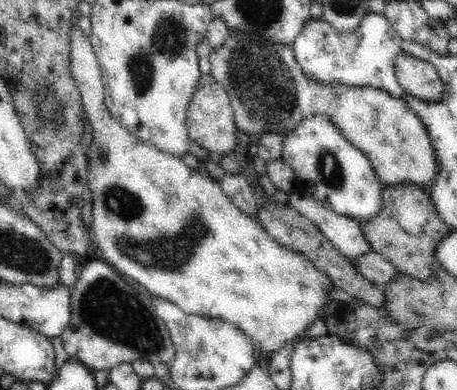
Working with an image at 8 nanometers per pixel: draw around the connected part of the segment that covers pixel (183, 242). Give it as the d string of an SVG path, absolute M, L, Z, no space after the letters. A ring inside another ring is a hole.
M74 22L70 28L70 68L72 71L73 79L80 89L82 97L82 106L86 113L86 119L91 124L91 143L84 151L87 159L87 190L88 196L91 196L93 214L92 227L94 227L93 238L97 240L99 252L97 257L103 259L110 264L120 274L129 275L135 281L147 288L149 293L153 294L155 298L163 298L169 302L173 302L179 306L183 312L196 316L207 316L211 319L223 320L227 323L233 324L239 328L248 338L252 339L254 349L259 349L261 356L264 358L266 355L273 357L274 353L287 342L293 342L293 345L301 339L305 339L305 331L315 323L320 321L321 313L319 307L323 303L327 303L329 299L325 297L325 287L331 287L333 278L325 272L319 270L314 262L311 262L301 253L297 253L292 249L284 248L275 239L271 238L269 233L251 216L243 214L240 209L229 202L225 193L221 190L218 182L212 181L204 171L199 169L191 169L187 167L181 158L175 157L171 154L160 152L159 149L151 147L151 144L142 143L136 139L135 135L128 135L128 131L122 127L115 119L112 119L108 113L107 107L104 105L104 89L103 82L101 81L100 69L96 59L95 50L92 48L89 37L84 32L80 24Z

